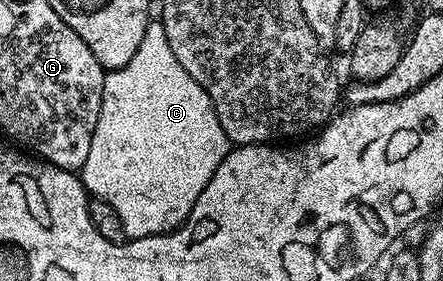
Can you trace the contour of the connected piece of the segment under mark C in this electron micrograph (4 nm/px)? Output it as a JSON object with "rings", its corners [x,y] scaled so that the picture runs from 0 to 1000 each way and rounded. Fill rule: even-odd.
{"rings":[[[334,82],[327,135],[318,135],[318,164],[309,164],[309,192],[300,192],[300,206],[291,206],[291,221],[282,235],[248,246],[235,267],[228,406],[219,420],[219,448],[210,463],[210,505],[201,505],[201,562],[192,562],[183,601],[190,669],[208,701],[246,719],[246,733],[255,733],[255,747],[264,747],[264,776],[273,776],[273,804],[282,804],[282,833],[289,847],[354,840],[370,826],[393,826],[404,801],[420,790],[427,747],[436,747],[454,676],[463,676],[463,662],[472,662],[472,633],[481,633],[490,591],[512,559],[515,537],[517,502],[508,463],[499,463],[499,434],[490,434],[490,406],[472,335],[463,335],[458,310],[445,292],[436,292],[436,278],[427,278],[418,235],[409,235],[400,221],[391,178],[381,178],[381,149],[372,135],[366,82]]]}

